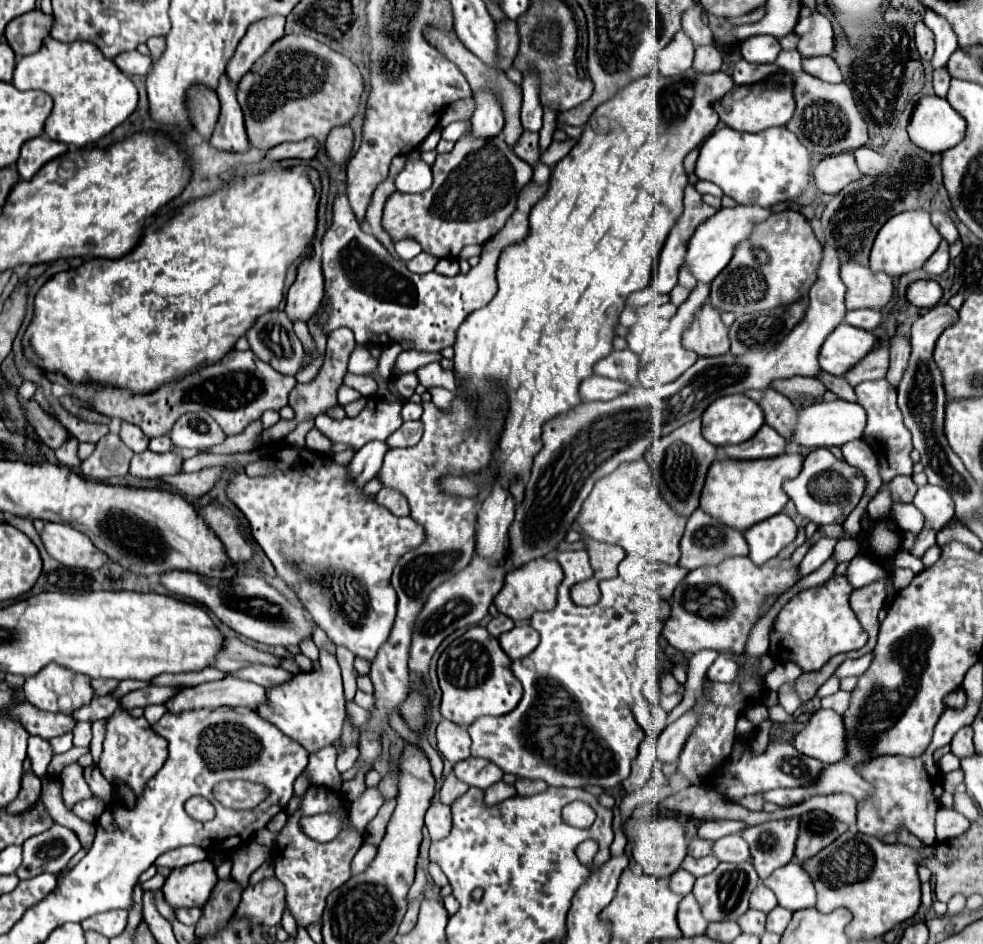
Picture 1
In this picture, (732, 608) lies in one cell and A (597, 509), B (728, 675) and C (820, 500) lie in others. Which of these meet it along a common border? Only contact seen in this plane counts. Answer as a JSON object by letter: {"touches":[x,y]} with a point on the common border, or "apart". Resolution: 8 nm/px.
{"A":{"touches":[672,595]},"B":{"touches":[730,649]},"C":"apart"}

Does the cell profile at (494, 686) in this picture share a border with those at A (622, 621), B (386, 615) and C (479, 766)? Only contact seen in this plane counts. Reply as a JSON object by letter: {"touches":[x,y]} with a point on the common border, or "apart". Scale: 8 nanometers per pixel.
{"A":{"touches":[514,707]},"B":"apart","C":"apart"}

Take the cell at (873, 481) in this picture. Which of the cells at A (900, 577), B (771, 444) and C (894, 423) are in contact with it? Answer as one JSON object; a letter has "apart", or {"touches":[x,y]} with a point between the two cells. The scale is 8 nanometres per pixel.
{"A":"apart","B":"apart","C":{"touches":[875,457]}}

